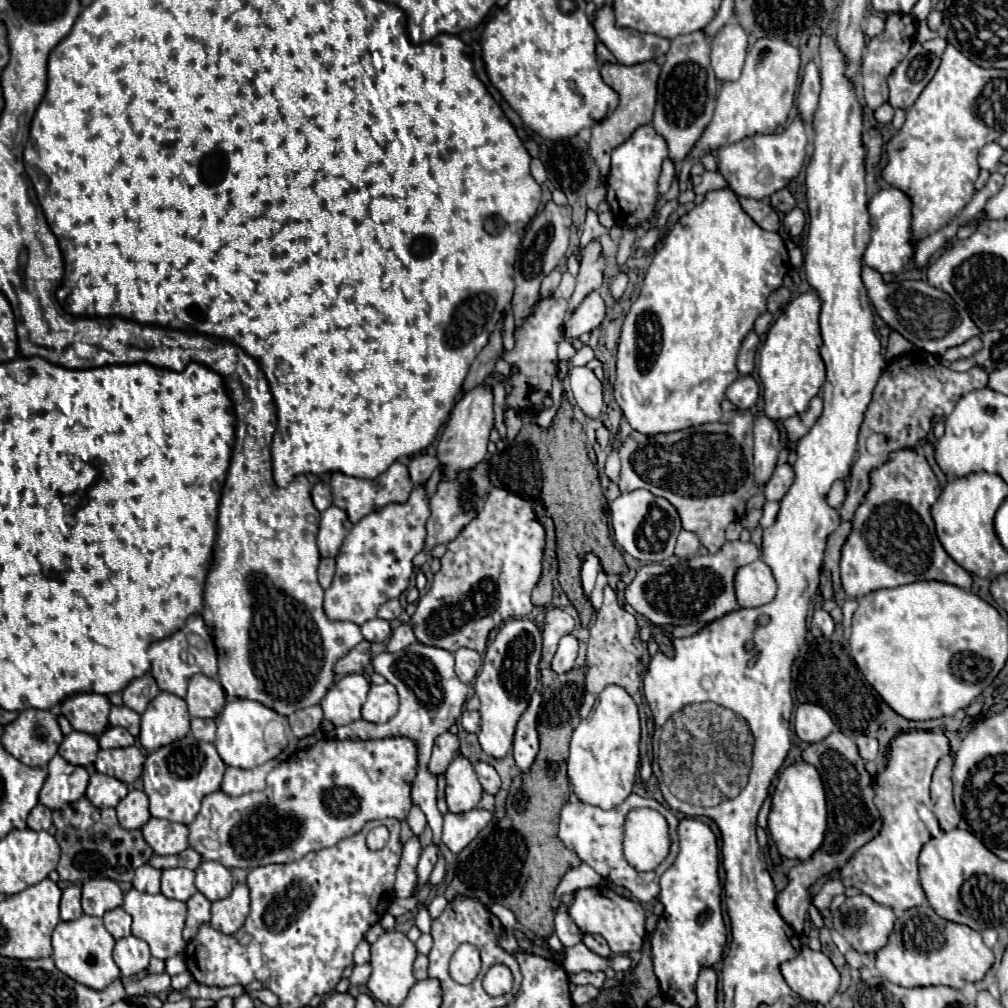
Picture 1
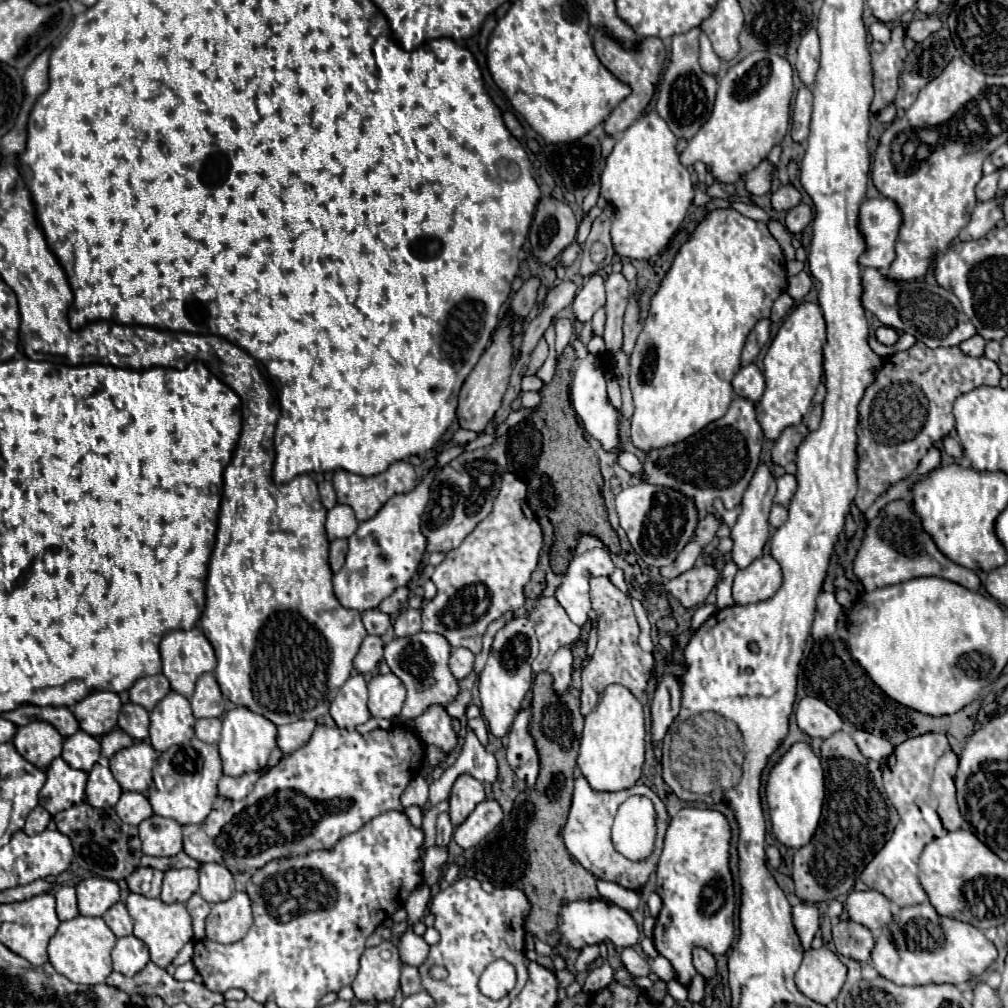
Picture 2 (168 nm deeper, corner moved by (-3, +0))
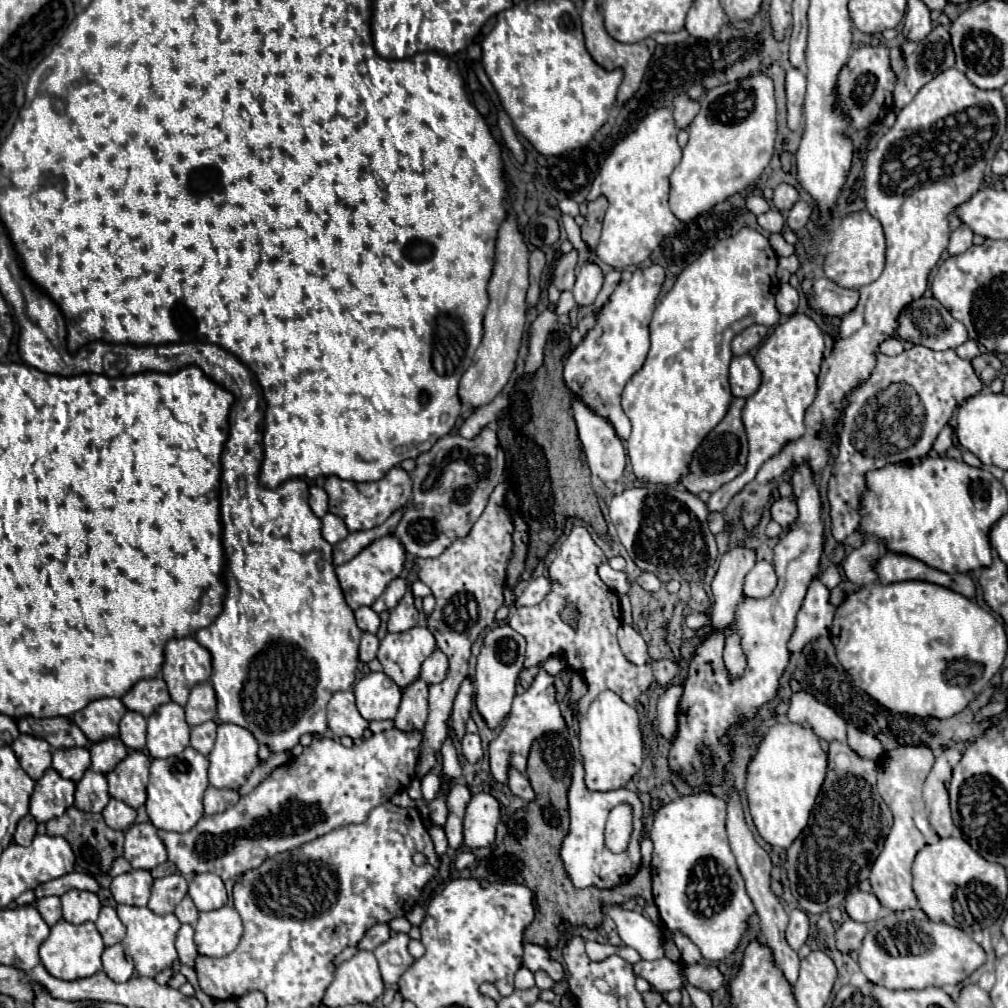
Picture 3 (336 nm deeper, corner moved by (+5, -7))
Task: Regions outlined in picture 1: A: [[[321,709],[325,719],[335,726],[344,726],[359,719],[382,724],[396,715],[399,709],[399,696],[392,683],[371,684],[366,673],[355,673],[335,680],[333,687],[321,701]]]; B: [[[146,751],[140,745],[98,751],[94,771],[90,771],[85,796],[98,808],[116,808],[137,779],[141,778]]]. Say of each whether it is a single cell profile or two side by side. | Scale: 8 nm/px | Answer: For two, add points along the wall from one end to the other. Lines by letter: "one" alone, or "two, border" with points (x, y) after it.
A: two, border (371, 684), (360, 709), (362, 718)
B: two, border (94, 771), (97, 770), (115, 776), (129, 787)

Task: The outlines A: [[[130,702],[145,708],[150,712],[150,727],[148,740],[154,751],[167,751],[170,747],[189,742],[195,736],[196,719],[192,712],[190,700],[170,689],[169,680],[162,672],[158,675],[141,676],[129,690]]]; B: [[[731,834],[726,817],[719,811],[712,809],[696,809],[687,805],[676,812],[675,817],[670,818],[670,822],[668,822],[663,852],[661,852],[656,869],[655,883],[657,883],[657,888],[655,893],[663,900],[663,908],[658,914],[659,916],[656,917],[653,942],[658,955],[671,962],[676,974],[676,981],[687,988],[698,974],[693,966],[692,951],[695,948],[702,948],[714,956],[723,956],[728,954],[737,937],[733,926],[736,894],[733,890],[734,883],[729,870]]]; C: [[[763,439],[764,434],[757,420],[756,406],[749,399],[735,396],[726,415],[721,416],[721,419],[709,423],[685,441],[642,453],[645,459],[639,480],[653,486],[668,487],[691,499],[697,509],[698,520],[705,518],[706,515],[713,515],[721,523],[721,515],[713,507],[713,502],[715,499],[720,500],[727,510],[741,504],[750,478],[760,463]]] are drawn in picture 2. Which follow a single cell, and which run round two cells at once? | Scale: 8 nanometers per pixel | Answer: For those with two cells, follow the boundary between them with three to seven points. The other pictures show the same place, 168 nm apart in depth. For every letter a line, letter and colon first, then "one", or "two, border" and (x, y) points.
A: two, border (172, 690), (160, 701), (150, 712)
B: one
C: one

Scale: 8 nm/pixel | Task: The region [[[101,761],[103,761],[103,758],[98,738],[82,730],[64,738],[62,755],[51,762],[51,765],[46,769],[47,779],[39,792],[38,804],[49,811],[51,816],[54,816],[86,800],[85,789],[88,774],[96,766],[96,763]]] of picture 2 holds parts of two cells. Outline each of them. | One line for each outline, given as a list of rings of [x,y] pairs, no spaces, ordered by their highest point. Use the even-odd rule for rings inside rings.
[[[77,731],[64,738],[61,758],[73,769],[89,774],[96,763],[103,761],[100,740],[85,731]]]
[[[60,756],[46,769],[46,777],[46,783],[39,792],[38,804],[51,816],[86,800],[88,773],[73,769]]]

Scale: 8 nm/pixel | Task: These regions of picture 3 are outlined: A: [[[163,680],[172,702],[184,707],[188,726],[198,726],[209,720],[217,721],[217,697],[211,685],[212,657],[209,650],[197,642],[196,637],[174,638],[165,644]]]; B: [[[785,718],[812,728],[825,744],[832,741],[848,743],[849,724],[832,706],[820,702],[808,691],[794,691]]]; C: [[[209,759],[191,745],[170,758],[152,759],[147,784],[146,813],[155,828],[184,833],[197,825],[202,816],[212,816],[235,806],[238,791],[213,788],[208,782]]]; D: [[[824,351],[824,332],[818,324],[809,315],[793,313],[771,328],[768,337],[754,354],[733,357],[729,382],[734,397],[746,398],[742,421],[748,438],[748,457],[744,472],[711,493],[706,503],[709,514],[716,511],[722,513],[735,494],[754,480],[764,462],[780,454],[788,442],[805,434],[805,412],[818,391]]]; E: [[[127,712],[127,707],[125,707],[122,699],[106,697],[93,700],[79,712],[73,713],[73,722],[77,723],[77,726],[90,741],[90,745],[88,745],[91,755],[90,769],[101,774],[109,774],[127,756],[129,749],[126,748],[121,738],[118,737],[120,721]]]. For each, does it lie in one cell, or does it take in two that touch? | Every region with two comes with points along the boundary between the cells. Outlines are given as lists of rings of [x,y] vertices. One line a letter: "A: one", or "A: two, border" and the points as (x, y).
A: two, border (209, 681), (197, 683), (190, 690), (186, 704), (183, 706)
B: one
C: two, border (210, 785), (203, 794), (202, 806), (204, 814)
D: two, border (753, 354), (754, 361), (760, 372), (760, 384), (746, 399)
E: two, border (117, 737), (106, 737), (90, 743)

